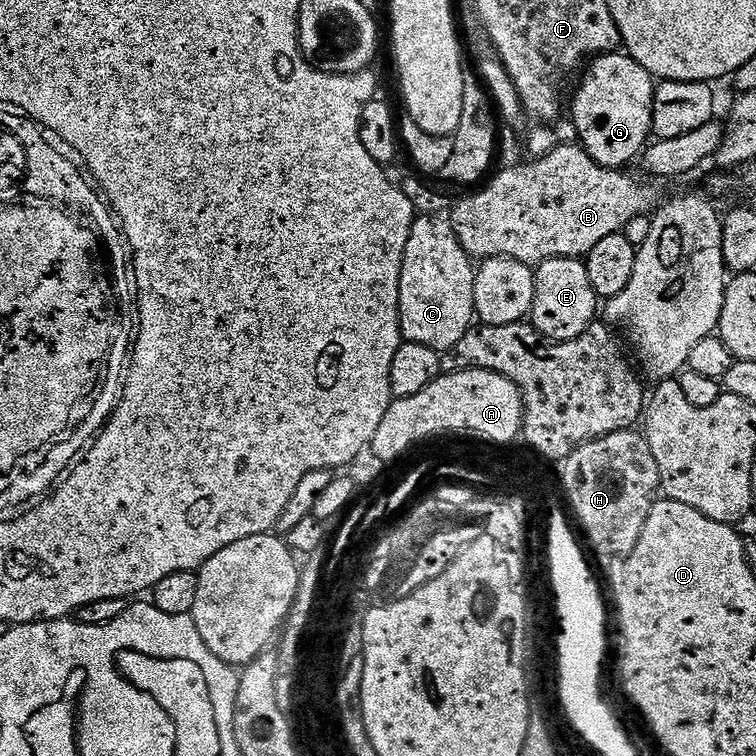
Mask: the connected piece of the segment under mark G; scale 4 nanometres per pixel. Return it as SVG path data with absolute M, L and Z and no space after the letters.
M616 50L595 57L587 68L583 73L584 81L581 82L580 89L572 100L570 113L579 143L590 154L590 158L594 158L594 162L598 162L602 167L627 169L628 163L643 153L652 136L652 107L657 81L635 58Z

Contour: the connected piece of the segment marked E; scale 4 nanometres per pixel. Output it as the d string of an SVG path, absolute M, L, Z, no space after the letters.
M580 258L543 260L535 269L536 289L530 313L532 327L549 342L573 340L590 327L598 316L598 297L590 286L588 265Z

